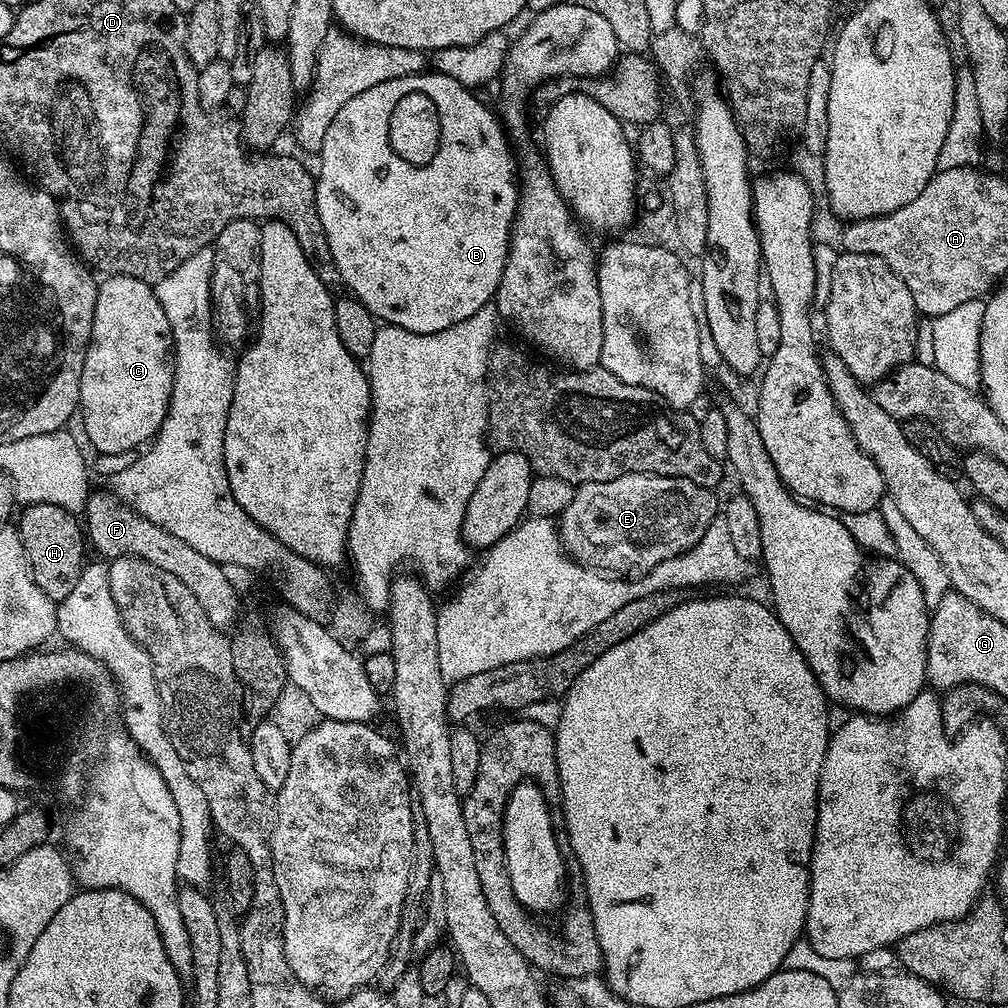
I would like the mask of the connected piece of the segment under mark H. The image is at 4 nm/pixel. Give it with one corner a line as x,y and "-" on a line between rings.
29,504
23,509
18,527
24,553
28,559
28,569
37,586
54,602
66,598
74,586
78,586
78,578
86,567
86,532
81,521
62,506
49,504

